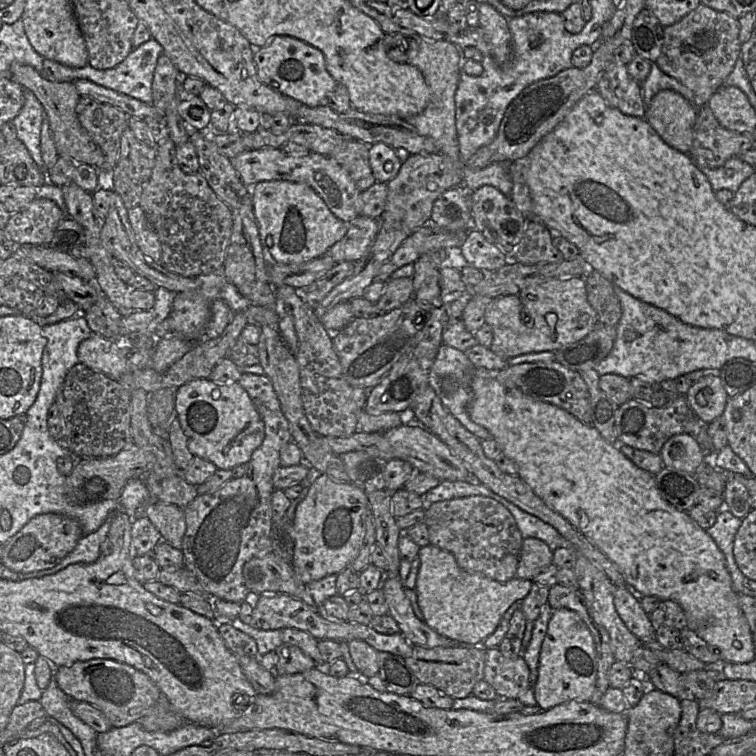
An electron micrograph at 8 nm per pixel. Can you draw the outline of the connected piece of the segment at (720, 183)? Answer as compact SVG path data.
M739 157L727 160L724 165L716 169L710 169L696 163L695 165L707 177L714 192L728 189L735 193L740 185L755 173L752 166L739 159Z

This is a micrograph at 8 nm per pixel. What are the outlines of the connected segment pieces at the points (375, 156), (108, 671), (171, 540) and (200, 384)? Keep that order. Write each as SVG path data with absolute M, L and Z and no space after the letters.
M383 142L369 145L369 161L376 181L383 183L398 174L403 162L398 157L398 151Z
M95 658L55 668L61 690L70 698L90 703L100 709L113 728L126 727L153 711L162 693L144 672L112 659Z
M160 501L146 505L145 516L160 532L162 540L175 548L181 548L186 530L184 509Z
M195 379L176 391L175 412L187 437L187 446L194 455L215 464L217 469L231 470L247 464L252 453L262 444L265 425L247 391L237 382L218 385L209 379Z

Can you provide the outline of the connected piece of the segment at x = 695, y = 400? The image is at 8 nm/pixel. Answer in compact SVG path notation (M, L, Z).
M717 373L704 375L684 396L692 411L706 424L722 416L729 398Z

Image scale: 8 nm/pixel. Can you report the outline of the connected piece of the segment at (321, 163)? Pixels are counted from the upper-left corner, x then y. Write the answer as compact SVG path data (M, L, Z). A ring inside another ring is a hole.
M264 147L246 150L232 158L231 163L248 188L252 188L261 181L269 180L303 182L315 190L338 219L350 223L360 215L361 192L349 173L331 156L315 152L290 154L284 152L281 148Z

